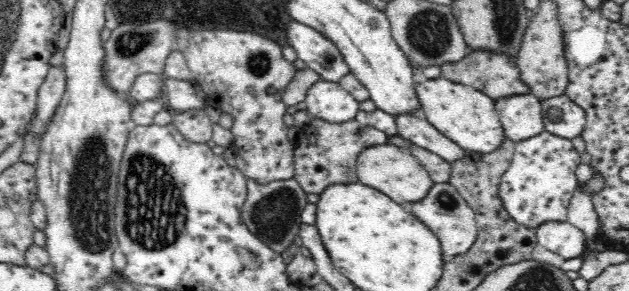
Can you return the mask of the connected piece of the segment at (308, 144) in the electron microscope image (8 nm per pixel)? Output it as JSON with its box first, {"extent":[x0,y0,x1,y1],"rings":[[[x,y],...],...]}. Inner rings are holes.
{"extent":[294,117,389,194],"rings":[[[315,117],[309,124],[299,128],[295,144],[294,180],[307,194],[321,194],[333,184],[357,184],[356,162],[359,154],[371,146],[388,143],[389,135],[382,130],[361,125],[356,119],[347,122],[332,123]]]}

